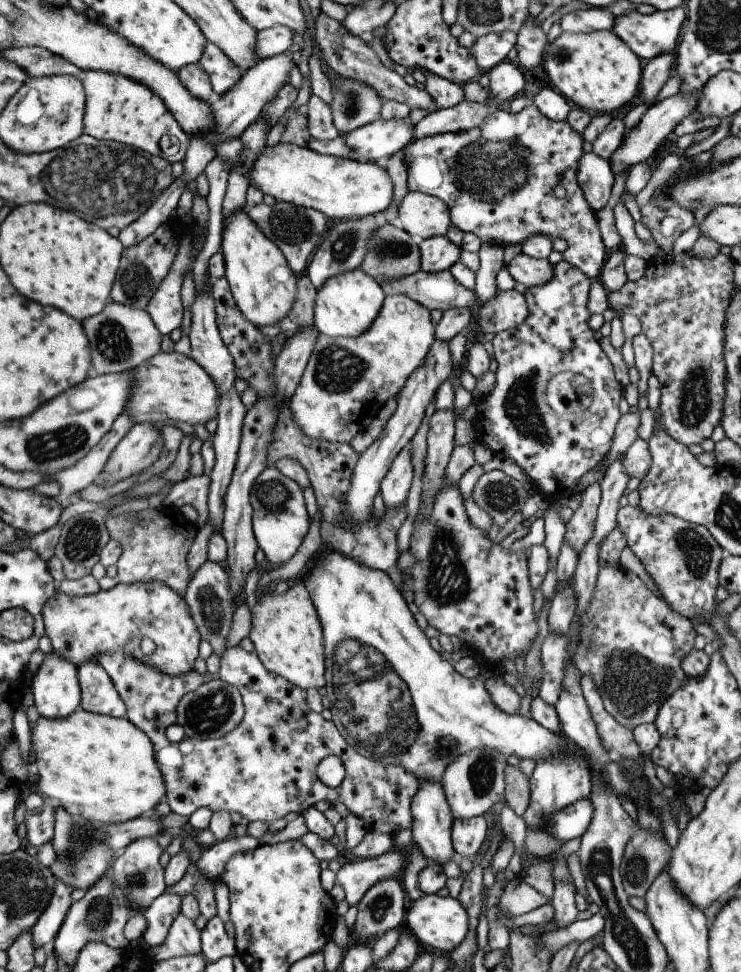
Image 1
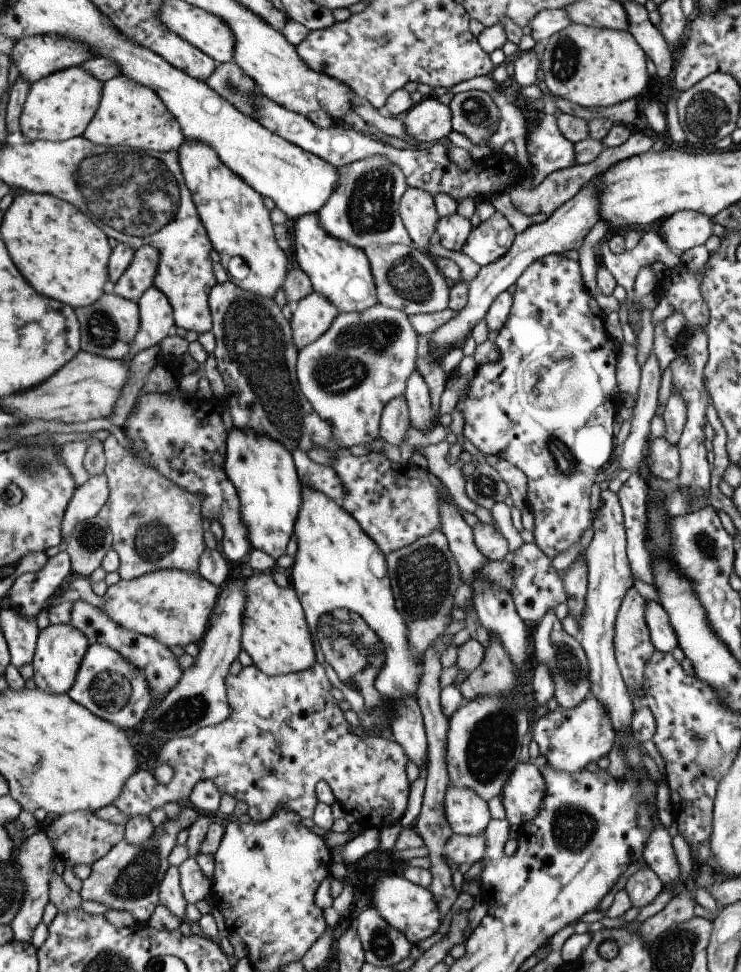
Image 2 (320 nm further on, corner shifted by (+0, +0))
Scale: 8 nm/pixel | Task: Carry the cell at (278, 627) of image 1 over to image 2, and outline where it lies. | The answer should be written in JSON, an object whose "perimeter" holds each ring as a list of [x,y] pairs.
{"perimeter":[[[255,573],[244,579],[243,632],[240,650],[247,653],[252,664],[266,675],[284,675],[309,668],[315,662],[311,636],[303,617],[301,603],[291,586],[279,587],[272,582],[271,573]]]}

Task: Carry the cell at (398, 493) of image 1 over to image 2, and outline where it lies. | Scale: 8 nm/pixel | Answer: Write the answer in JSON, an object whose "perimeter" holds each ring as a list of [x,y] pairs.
{"perimeter":[[[396,396],[390,401],[387,401],[381,411],[378,438],[381,439],[383,443],[393,445],[402,443],[409,424],[408,406],[404,396]]]}

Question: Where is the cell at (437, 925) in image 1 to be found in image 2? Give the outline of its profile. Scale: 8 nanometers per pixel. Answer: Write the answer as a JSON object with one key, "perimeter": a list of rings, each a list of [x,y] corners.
{"perimeter":[[[383,876],[375,882],[371,892],[371,902],[375,898],[375,910],[377,914],[397,932],[412,944],[423,940],[437,931],[441,919],[429,889],[423,888],[414,882],[407,882],[401,876]]]}

